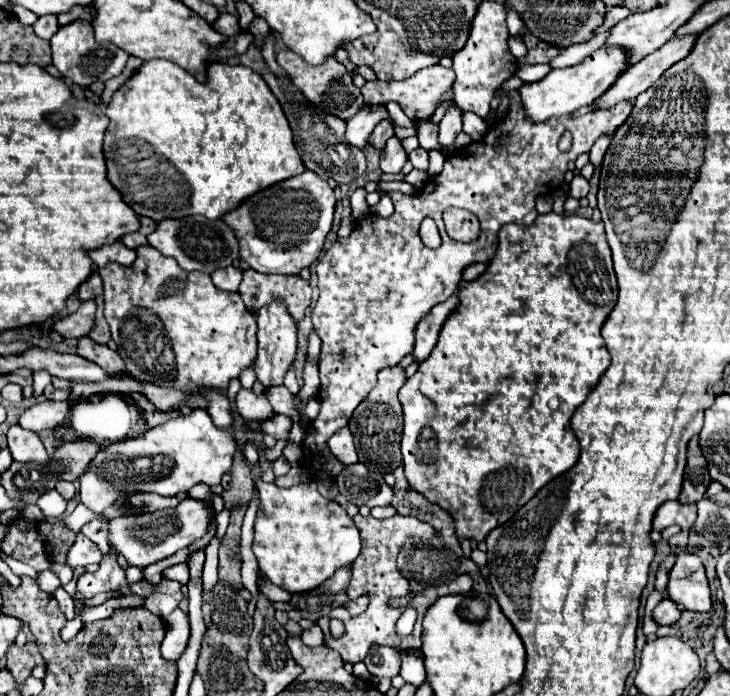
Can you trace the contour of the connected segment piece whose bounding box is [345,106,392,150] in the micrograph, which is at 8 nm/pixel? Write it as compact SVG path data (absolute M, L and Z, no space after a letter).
M365 106L363 112L359 112L359 116L353 116L351 120L347 120L347 130L345 130L347 142L351 146L363 150L369 142L369 136L373 132L375 124L381 120L392 122L385 106Z

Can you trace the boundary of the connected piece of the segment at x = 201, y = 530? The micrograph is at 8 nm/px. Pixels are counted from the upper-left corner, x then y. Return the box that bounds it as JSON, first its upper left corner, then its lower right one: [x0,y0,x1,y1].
[109,498,215,568]

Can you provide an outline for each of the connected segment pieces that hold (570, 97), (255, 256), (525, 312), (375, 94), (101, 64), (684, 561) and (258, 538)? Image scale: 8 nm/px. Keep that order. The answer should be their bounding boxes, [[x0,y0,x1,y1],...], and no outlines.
[[517,48,623,122],[221,172,335,276],[399,212,617,542],[361,64,455,120],[51,20,129,88],[667,554,713,612],[253,480,361,594]]

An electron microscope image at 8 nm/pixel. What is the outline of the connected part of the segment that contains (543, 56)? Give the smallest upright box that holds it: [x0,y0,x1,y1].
[519,28,561,66]

